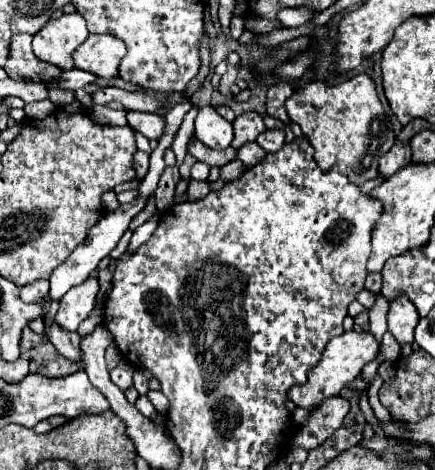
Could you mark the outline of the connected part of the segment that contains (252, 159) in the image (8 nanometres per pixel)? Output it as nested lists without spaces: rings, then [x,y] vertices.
[[[253,141],[249,145],[243,145],[239,151],[237,151],[237,157],[245,163],[245,167],[255,167],[267,153]]]

